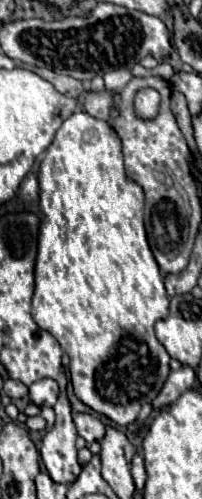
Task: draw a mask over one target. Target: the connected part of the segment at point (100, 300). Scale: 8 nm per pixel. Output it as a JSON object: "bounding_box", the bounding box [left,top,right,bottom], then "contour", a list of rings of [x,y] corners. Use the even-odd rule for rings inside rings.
{"bounding_box":[31,112,171,426],"contour":[[[75,112],[57,130],[55,140],[51,142],[51,146],[47,148],[47,152],[41,158],[39,188],[41,188],[39,190],[39,196],[41,196],[39,206],[43,212],[43,220],[41,220],[41,230],[39,230],[39,250],[37,250],[37,264],[35,264],[34,270],[35,288],[31,302],[31,316],[37,322],[37,326],[47,330],[49,334],[53,334],[57,338],[57,342],[61,344],[61,348],[67,352],[67,356],[70,358],[69,376],[75,396],[83,404],[93,408],[97,414],[107,416],[115,424],[121,424],[121,426],[131,424],[137,420],[141,406],[153,402],[153,398],[163,388],[163,384],[169,376],[169,360],[171,360],[167,350],[155,338],[155,322],[169,314],[169,298],[167,298],[167,292],[163,286],[163,276],[159,272],[159,266],[157,266],[157,262],[149,250],[149,244],[147,244],[143,220],[144,192],[139,184],[131,182],[125,176],[121,140],[119,140],[117,132],[107,122],[97,120],[97,118],[89,116],[87,112]]]}

